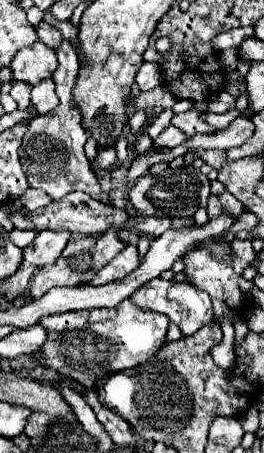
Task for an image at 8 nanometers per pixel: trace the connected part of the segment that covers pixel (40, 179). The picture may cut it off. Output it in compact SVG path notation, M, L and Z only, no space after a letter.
M67 39L61 41L61 47L57 49L57 59L59 59L59 67L53 73L53 81L57 85L55 93L61 99L61 105L53 111L53 115L47 117L35 117L29 125L29 131L23 137L23 145L21 145L21 165L23 171L27 175L29 187L33 189L41 189L45 191L51 199L59 199L65 197L67 193L73 191L83 191L87 195L91 195L95 201L105 203L105 205L113 205L109 193L103 191L103 187L97 181L97 175L93 173L85 153L83 153L83 145L87 143L87 133L81 127L81 115L79 111L71 105L71 91L79 73L79 55L75 51L75 45Z

